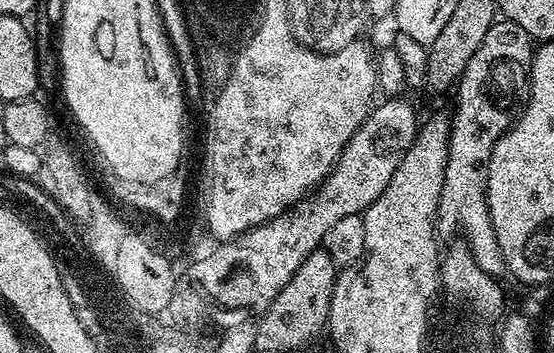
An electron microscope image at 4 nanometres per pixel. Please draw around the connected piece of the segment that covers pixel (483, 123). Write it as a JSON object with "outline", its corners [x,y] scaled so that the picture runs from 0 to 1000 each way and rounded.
{"outline":[[[921,59],[921,82],[935,105],[913,105],[913,116],[892,105],[884,139],[866,136],[852,156],[823,232],[827,300],[816,317],[809,473],[801,484],[801,541],[787,640],[800,674],[829,660],[866,762],[894,790],[904,788],[904,773],[912,776],[917,759],[877,572],[877,467],[895,405],[921,368],[957,269],[957,181],[968,136],[946,76]]]}

